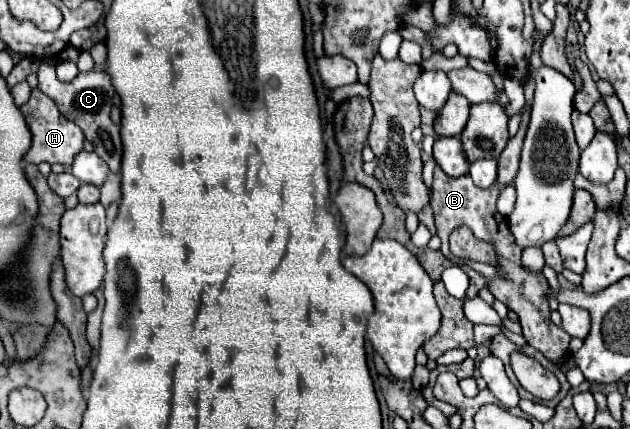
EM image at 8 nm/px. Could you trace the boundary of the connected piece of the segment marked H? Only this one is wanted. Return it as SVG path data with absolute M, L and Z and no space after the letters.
M37 89L31 91L31 97L21 107L21 111L23 111L25 119L27 119L27 125L29 125L31 133L33 133L33 143L31 143L31 149L25 153L25 161L35 163L35 165L39 165L41 161L71 165L73 157L83 149L83 139L85 139L83 131L57 111L53 99L49 99L47 95L43 95Z

